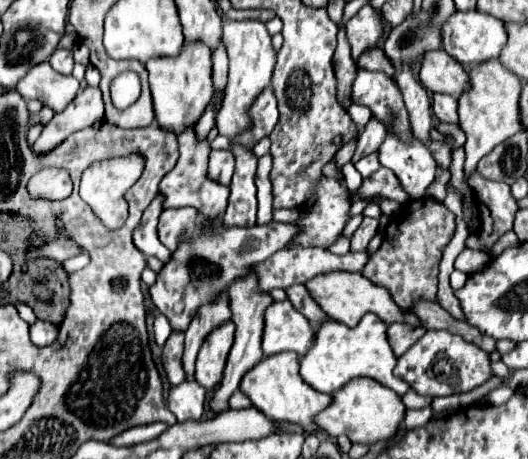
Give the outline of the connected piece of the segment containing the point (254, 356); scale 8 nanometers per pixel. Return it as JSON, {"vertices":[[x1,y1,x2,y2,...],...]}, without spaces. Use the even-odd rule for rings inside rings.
{"vertices":[[251,272,245,280,237,280,231,288,229,288,229,306,233,312,233,322,237,326,235,332,235,344,231,348,231,354,227,358,227,366,225,366,225,374,223,380,219,384,219,388,215,390,215,396,211,400,211,408,215,412,223,412,229,410,229,396,239,388,239,382,243,378,243,374,247,370,251,370,251,366,255,366,261,358,263,358,263,350,261,350,261,334,263,334,263,312,265,308,271,304,271,296,269,294,259,294,257,292,257,278]]}

